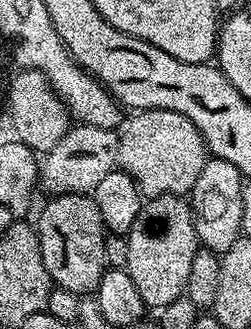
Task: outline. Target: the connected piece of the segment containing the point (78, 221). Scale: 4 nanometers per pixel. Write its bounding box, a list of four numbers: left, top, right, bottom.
[37,192,109,297]

